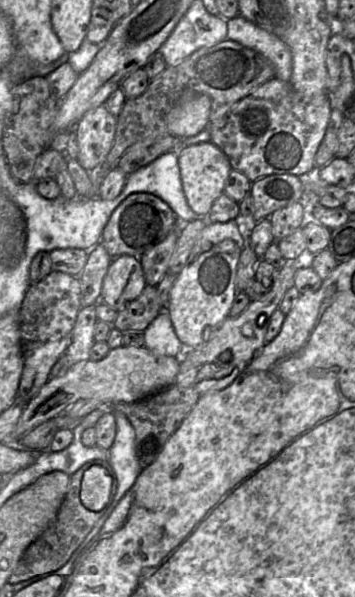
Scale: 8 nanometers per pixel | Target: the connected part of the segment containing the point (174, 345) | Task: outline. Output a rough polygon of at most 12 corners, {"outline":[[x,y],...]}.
{"outline":[[164,309],[145,329],[144,347],[176,358],[188,349]]}

